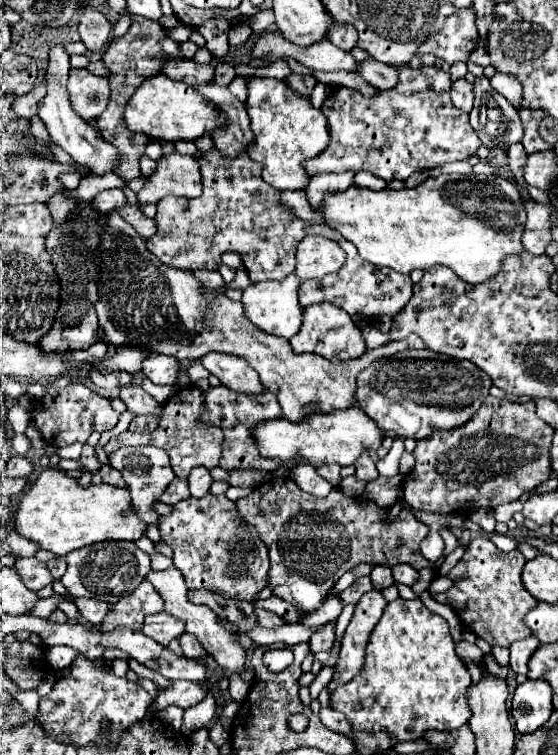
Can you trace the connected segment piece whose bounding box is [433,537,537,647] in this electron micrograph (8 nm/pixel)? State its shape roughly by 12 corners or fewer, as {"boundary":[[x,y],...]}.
{"boundary":[[475,537],[433,597],[489,645],[531,635],[525,557]]}

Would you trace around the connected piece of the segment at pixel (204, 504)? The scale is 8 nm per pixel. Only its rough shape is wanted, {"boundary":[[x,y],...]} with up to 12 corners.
{"boundary":[[225,495],[159,521],[189,589],[251,601],[269,551],[225,525]]}

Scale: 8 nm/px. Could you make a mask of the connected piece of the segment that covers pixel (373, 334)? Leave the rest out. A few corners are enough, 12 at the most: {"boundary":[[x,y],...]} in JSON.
{"boundary":[[363,327],[367,347],[383,347],[391,343],[389,335],[383,335],[375,327]]}

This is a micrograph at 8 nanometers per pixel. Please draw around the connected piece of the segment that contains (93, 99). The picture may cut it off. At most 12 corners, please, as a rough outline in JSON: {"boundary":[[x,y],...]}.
{"boundary":[[87,69],[69,71],[73,111],[97,119],[111,95],[107,79]]}

